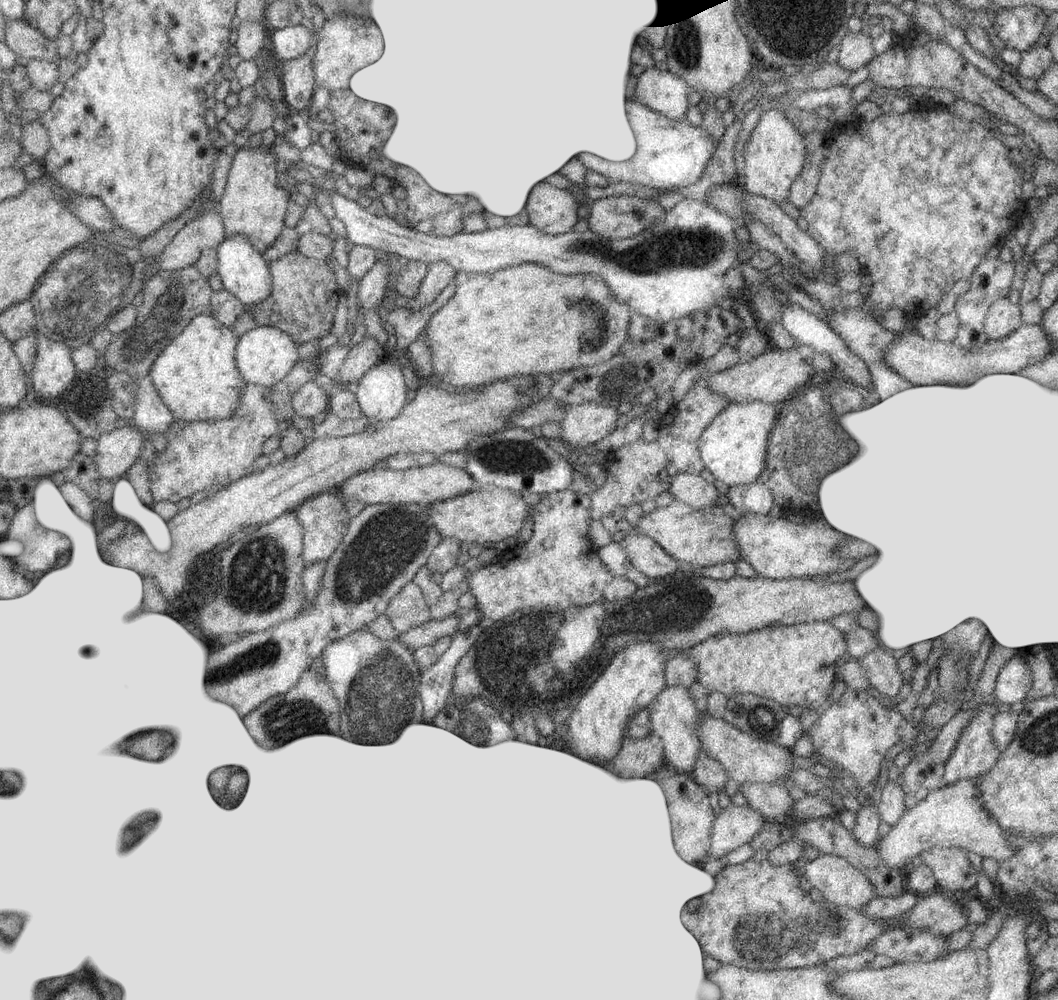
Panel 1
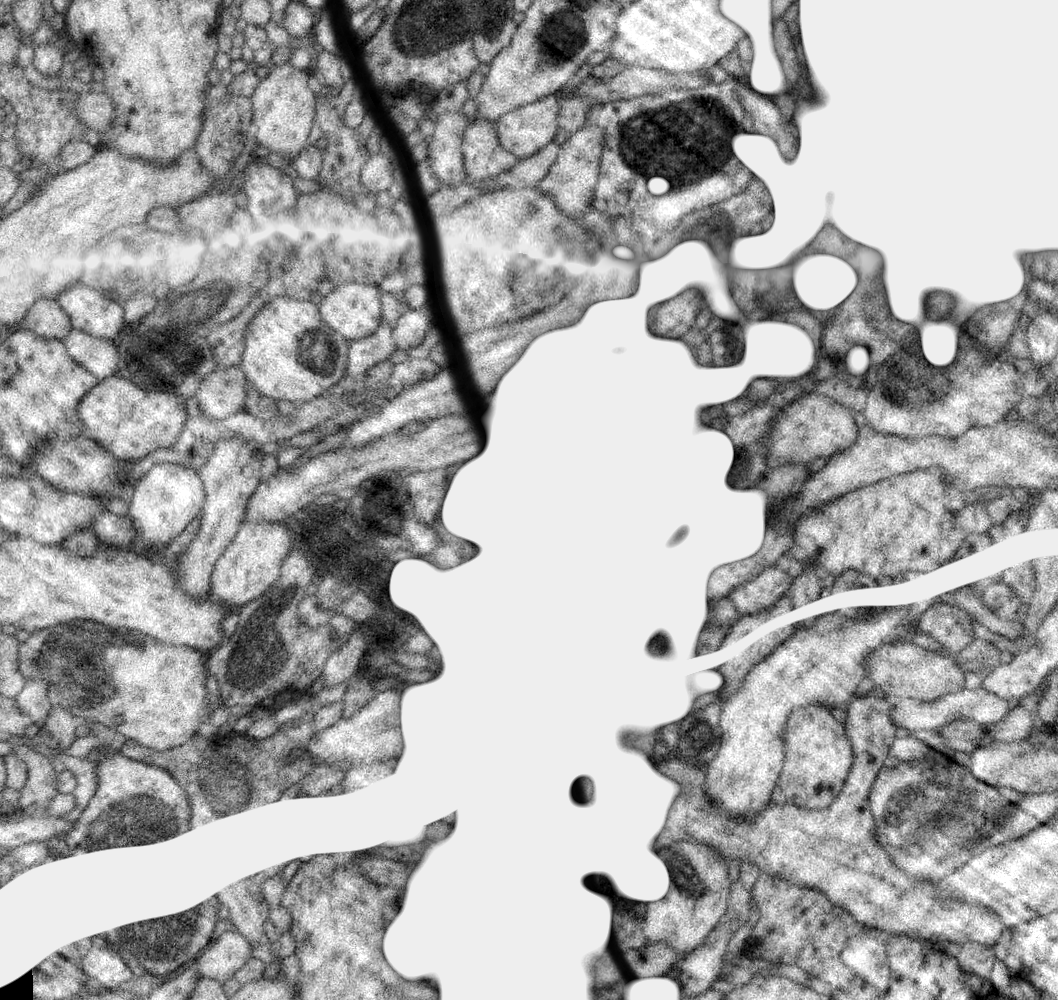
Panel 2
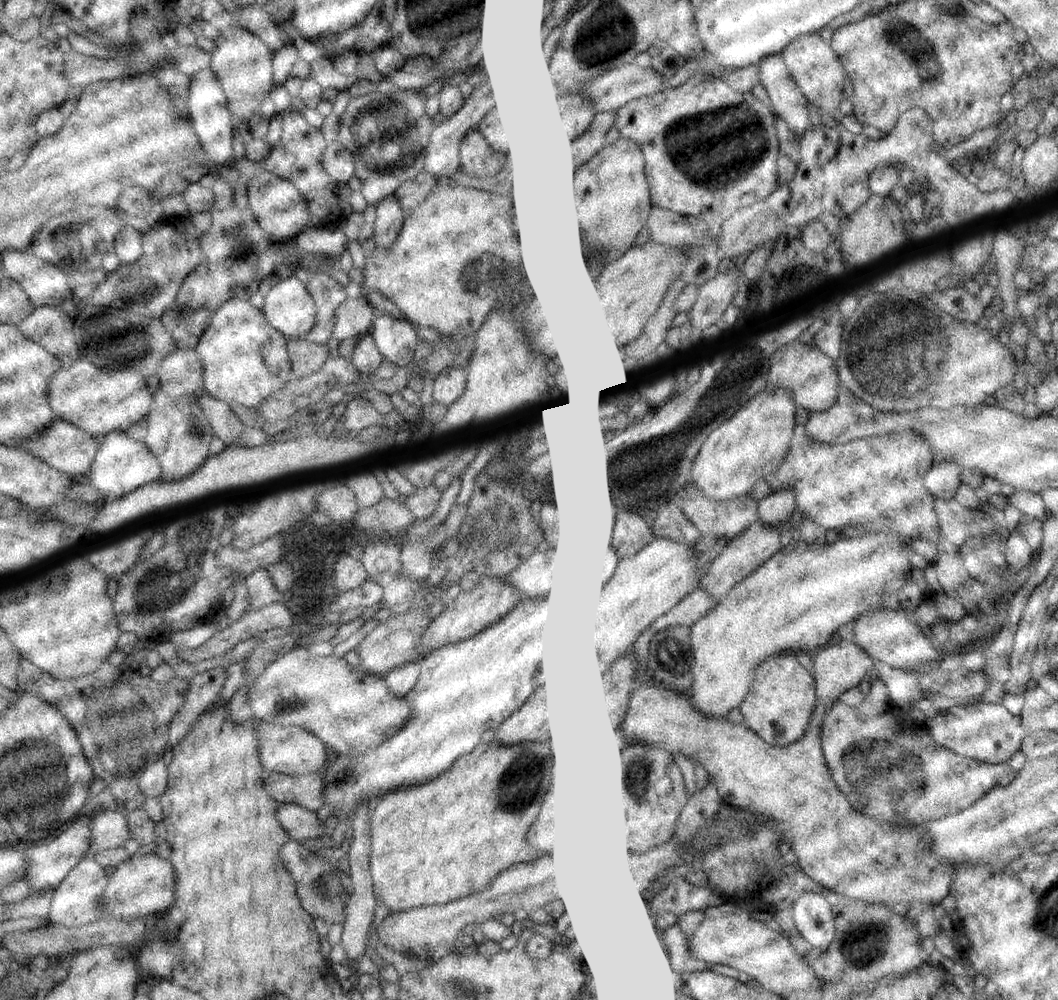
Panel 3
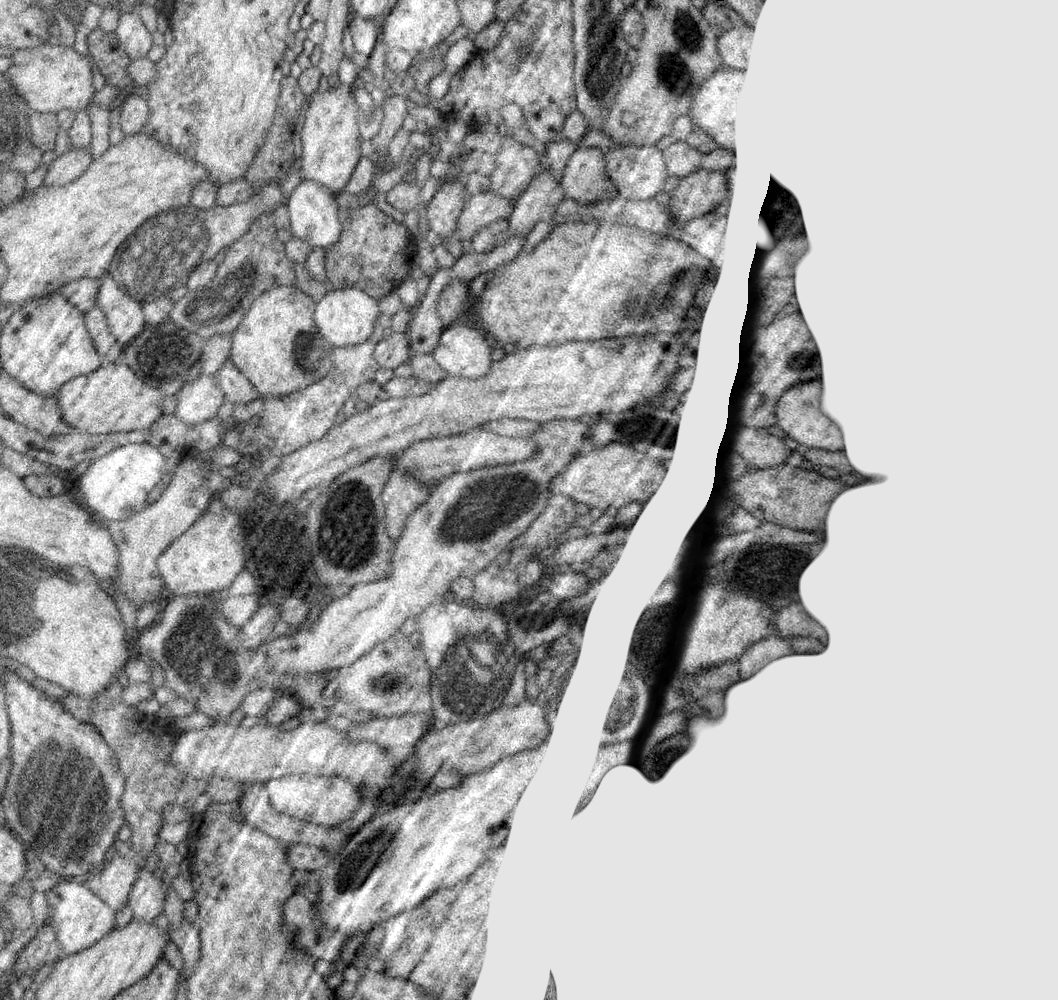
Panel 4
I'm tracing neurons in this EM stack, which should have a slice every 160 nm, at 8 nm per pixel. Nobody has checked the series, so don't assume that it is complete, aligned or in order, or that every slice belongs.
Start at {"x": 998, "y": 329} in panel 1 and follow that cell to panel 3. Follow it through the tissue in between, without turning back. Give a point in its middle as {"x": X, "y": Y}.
{"x": 1042, "y": 166}

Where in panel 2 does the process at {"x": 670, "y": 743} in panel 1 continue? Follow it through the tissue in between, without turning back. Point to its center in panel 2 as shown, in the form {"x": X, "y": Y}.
{"x": 764, "y": 591}

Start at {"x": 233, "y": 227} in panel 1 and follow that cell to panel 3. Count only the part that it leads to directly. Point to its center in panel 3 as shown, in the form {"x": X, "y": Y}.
{"x": 243, "y": 65}

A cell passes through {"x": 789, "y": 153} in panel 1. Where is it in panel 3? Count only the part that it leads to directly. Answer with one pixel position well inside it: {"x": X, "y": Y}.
{"x": 815, "y": 67}

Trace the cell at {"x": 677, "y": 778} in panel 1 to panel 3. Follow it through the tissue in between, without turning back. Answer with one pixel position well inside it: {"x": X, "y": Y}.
{"x": 777, "y": 709}

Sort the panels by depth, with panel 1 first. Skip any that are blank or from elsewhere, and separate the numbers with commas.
1, 4, 2, 3

